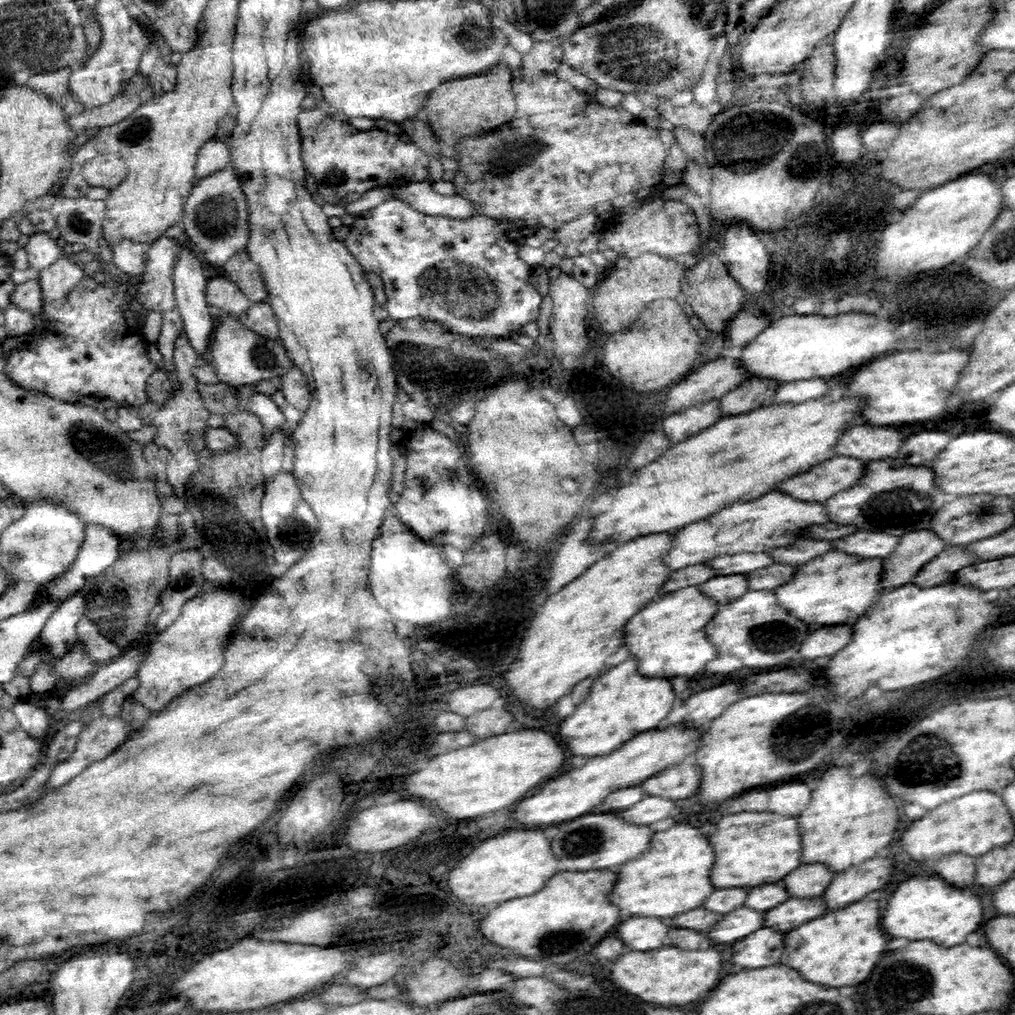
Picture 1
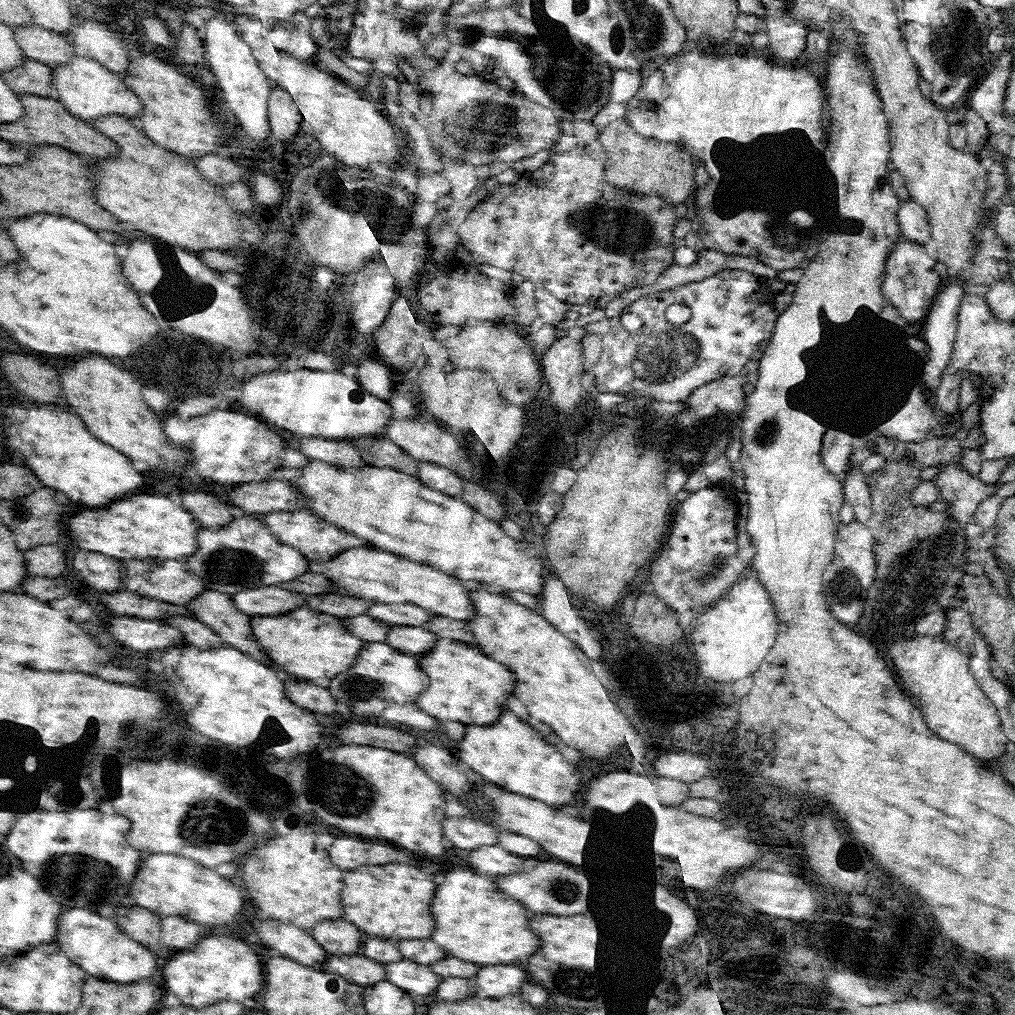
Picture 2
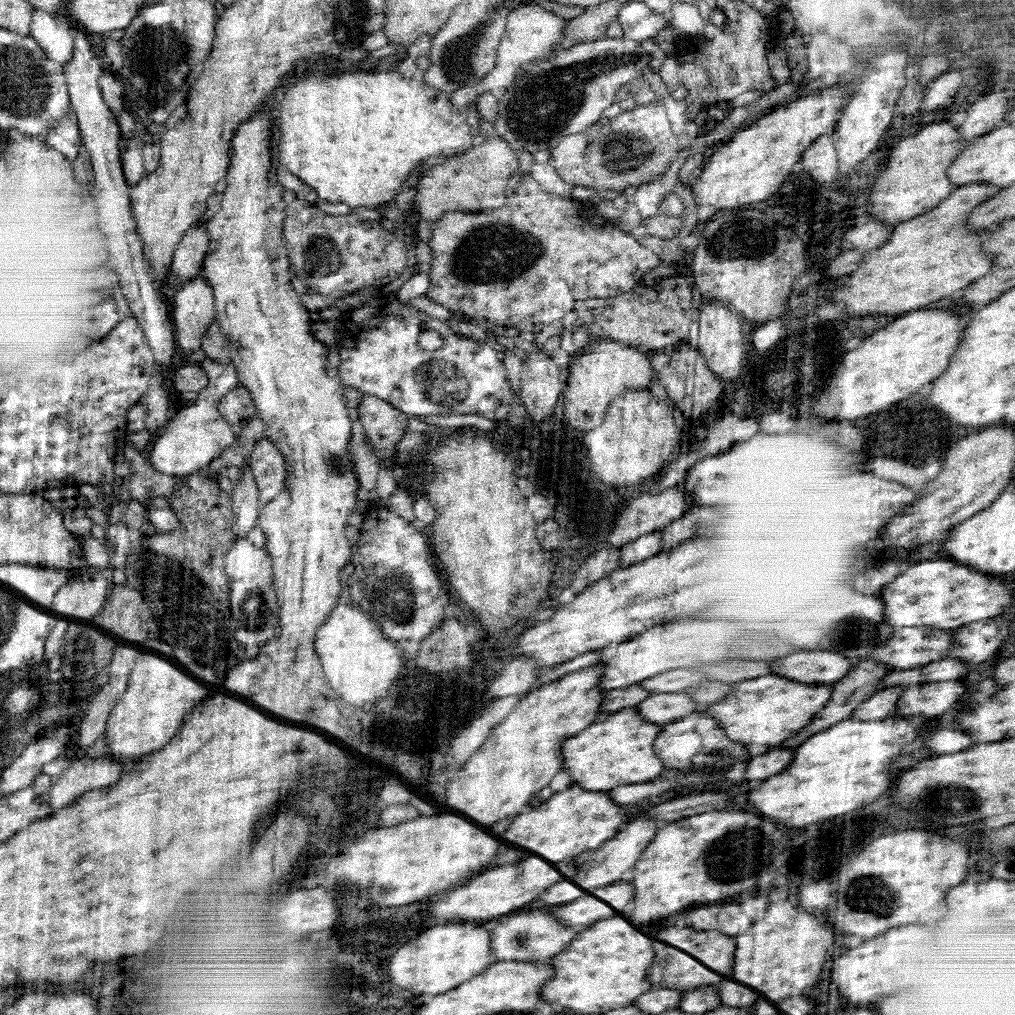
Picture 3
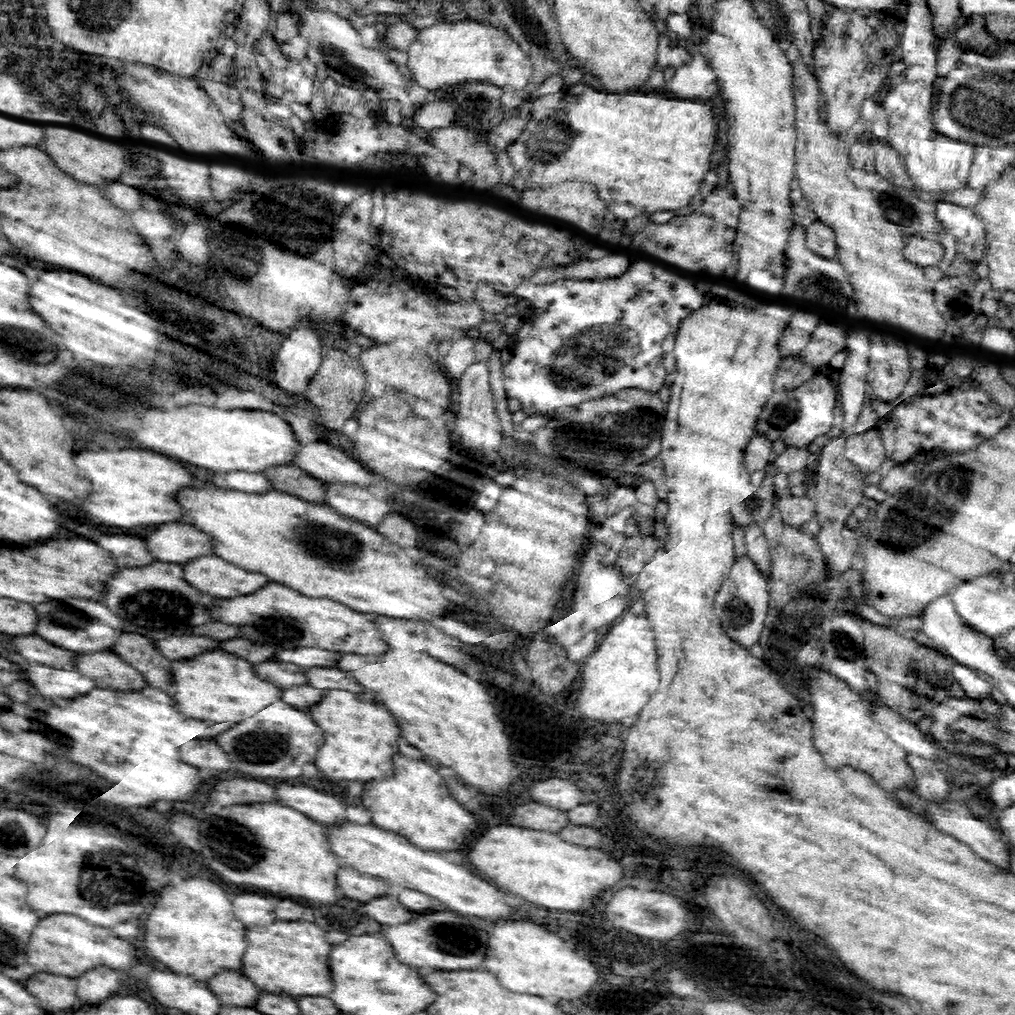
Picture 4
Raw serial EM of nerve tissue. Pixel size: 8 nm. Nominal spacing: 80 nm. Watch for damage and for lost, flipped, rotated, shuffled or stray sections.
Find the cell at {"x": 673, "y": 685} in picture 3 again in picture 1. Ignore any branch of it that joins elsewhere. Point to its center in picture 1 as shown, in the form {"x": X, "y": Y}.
{"x": 726, "y": 565}

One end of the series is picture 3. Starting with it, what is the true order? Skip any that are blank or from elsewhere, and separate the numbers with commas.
3, 2, 1, 4

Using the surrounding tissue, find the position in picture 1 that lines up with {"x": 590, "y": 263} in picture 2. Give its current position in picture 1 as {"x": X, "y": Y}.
{"x": 533, "y": 193}

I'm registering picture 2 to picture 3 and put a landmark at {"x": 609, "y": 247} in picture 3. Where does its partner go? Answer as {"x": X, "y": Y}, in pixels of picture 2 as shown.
{"x": 502, "y": 219}

